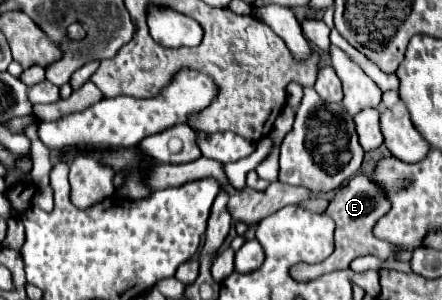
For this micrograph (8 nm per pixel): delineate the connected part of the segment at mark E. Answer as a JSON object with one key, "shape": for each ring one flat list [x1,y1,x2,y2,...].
{"shape":[[355,175,353,179,349,179,345,185,341,185,335,195,331,197,329,201,329,207,327,207,327,215,333,217,337,229,335,229,335,251,319,265,295,265,291,269,291,275,297,279,297,281,309,281,309,279,315,279,317,275,325,275,325,273,331,273,331,271,341,271,341,269,349,269,349,263,355,259,355,257,361,257,361,255,375,255,379,259,393,259,399,251,399,247,393,247,393,243,385,243,383,239,377,239,373,235,373,227,377,223,377,219,381,219,391,207,391,201,389,201,389,195,383,187,377,187,377,183,371,179,371,175]]}

